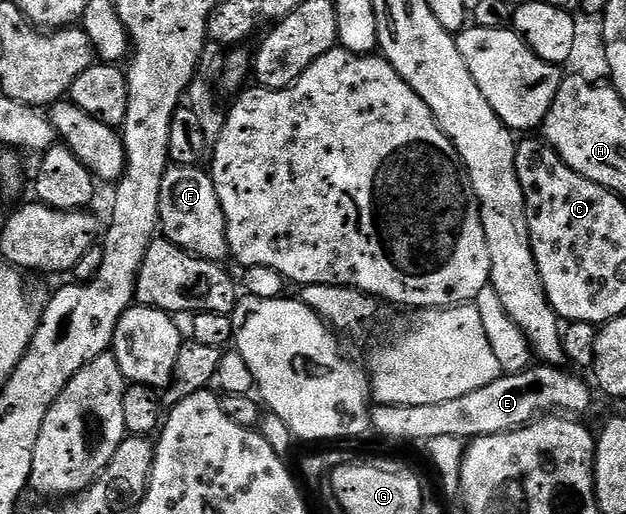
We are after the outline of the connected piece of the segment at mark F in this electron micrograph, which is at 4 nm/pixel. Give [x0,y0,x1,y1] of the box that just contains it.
[159,165,228,263]

